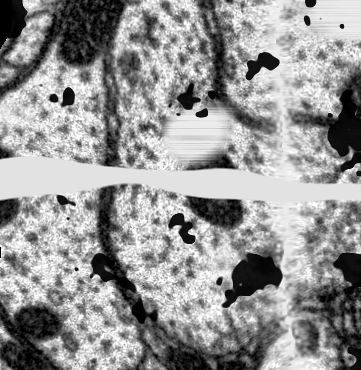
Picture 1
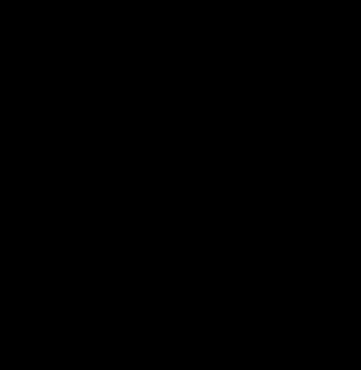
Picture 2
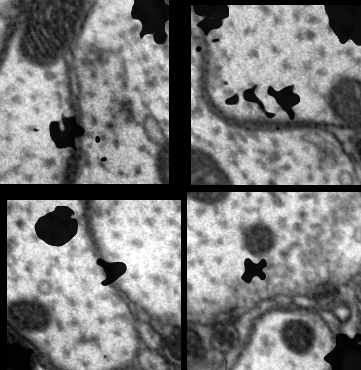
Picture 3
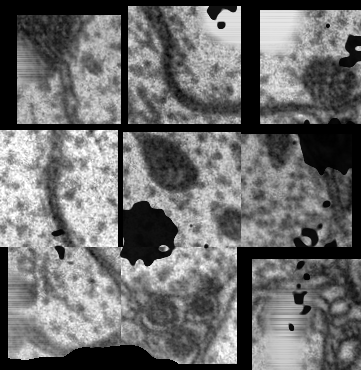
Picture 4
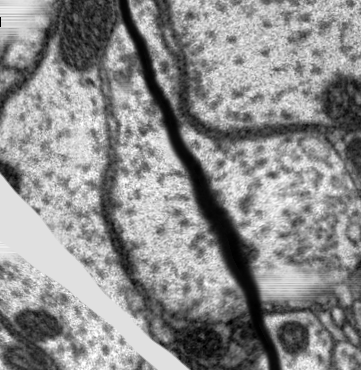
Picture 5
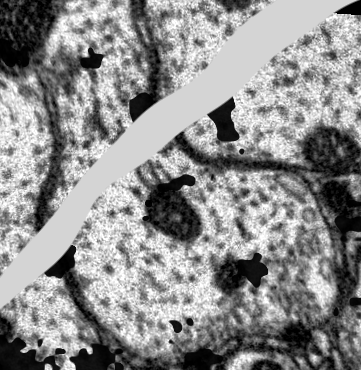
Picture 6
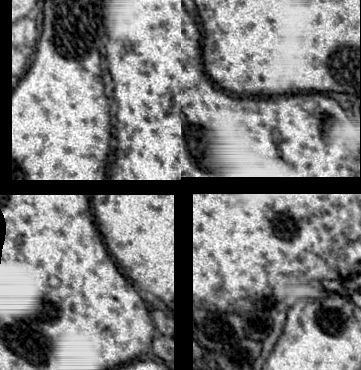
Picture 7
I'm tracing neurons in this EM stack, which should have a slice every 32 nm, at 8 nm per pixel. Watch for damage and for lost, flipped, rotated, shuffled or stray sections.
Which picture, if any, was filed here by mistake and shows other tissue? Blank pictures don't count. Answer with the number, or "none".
none

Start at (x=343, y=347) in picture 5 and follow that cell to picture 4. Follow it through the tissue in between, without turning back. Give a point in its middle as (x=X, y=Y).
(x=349, y=350)

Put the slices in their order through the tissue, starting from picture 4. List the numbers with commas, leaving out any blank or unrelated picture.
4, 7, 3, 6, 5, 1

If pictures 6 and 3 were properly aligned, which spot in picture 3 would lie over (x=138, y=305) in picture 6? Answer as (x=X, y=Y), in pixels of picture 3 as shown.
(x=166, y=274)

